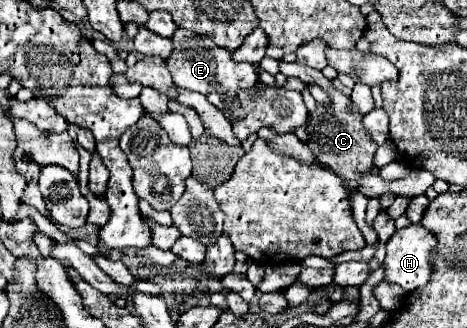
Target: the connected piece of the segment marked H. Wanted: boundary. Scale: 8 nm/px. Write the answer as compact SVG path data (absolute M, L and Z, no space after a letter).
M420 225L398 229L384 245L384 281L400 285L408 293L424 287L430 275L430 249L434 243L432 233Z

